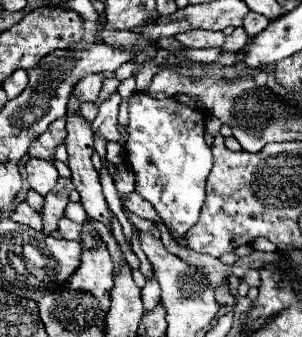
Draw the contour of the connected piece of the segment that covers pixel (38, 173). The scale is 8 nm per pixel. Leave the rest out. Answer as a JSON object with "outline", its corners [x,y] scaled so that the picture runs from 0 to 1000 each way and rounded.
{"outline":[[[93,472],[79,496],[86,496],[86,519],[93,519],[93,549],[132,579],[159,579],[199,525],[172,478]]]}

